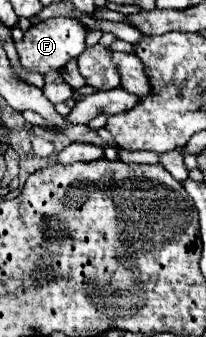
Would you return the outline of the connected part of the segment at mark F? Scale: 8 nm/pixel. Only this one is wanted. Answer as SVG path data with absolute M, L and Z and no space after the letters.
M52 17L46 21L38 21L28 31L24 31L22 41L16 43L20 63L22 67L30 71L38 71L42 75L52 69L62 69L68 61L80 57L80 53L86 49L86 34L87 30L84 25L72 17Z

